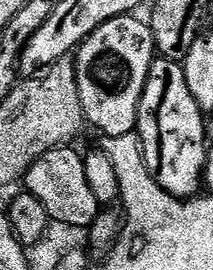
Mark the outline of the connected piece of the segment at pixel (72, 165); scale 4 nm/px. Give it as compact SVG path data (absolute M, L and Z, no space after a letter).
M72 146L55 148L38 158L30 166L22 184L27 192L38 198L38 202L42 202L42 206L46 206L49 221L56 223L57 220L68 228L88 230L101 212L102 205L98 198L94 198L94 190L90 190L81 153L76 153L74 149Z

